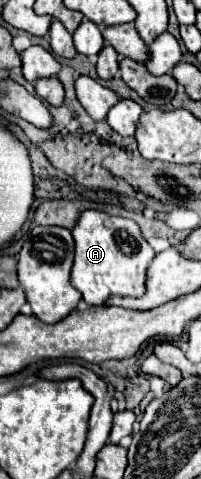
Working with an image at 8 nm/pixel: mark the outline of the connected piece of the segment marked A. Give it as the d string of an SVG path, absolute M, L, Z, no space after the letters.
M83 211L73 227L75 263L71 269L71 285L81 291L85 303L103 305L109 297L141 297L145 295L145 273L155 257L151 245L143 239L135 221L113 217L103 211Z

